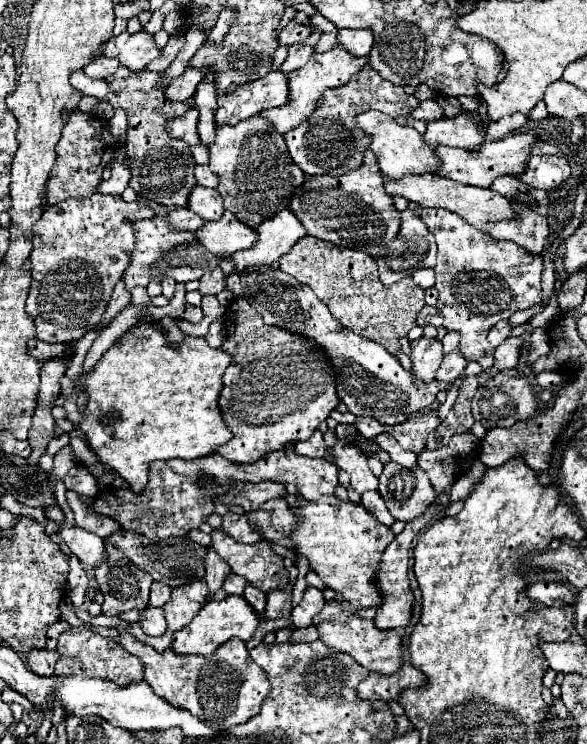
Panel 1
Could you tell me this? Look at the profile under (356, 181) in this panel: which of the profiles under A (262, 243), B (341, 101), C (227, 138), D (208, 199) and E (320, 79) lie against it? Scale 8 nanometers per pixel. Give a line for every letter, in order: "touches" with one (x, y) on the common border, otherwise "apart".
A: touches (297, 219)
B: touches (343, 173)
C: touches (294, 191)
D: apart
E: apart

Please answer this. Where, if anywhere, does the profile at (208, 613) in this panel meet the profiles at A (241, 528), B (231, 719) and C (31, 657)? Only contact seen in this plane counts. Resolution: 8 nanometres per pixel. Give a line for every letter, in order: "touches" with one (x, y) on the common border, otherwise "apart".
A: apart
B: touches (208, 654)
C: apart

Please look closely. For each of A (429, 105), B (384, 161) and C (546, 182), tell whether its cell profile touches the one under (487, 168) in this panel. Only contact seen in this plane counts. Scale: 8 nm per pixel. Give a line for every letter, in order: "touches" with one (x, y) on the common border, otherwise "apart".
A: apart
B: touches (438, 159)
C: touches (525, 166)

